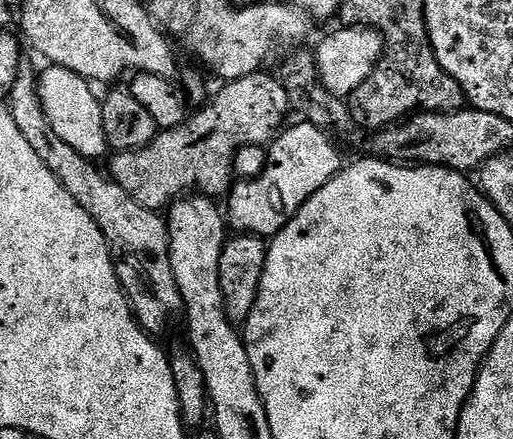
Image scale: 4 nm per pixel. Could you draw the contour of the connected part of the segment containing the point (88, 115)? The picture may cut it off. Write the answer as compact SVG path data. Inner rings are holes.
M51 65L42 74L38 74L39 94L41 95L41 107L45 107L45 115L49 123L53 123L53 131L57 131L62 141L69 143L73 151L77 151L88 159L106 158L109 146L105 139L105 127L101 123L101 111L103 106L100 98L95 98L92 82L87 81L81 75L69 71L60 65Z

